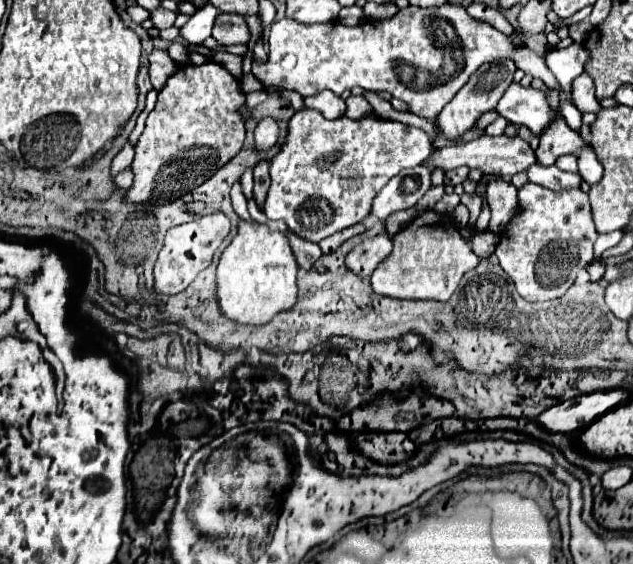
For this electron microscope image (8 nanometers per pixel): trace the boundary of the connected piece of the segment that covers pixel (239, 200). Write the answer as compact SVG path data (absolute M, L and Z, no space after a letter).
M241 182L233 184L233 188L231 188L231 202L233 202L233 208L235 208L235 212L237 212L239 218L251 220L251 216L247 212L247 198L245 198L245 194L241 190Z

